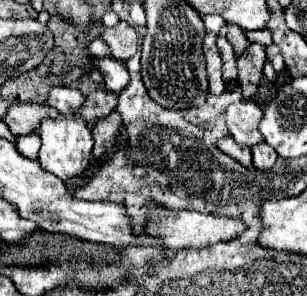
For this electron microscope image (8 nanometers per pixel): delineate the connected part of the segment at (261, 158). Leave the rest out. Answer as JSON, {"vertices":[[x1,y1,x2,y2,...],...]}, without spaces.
{"vertices":[[266,141,252,147,252,161,256,169,270,169,276,163,276,157,278,153]]}

